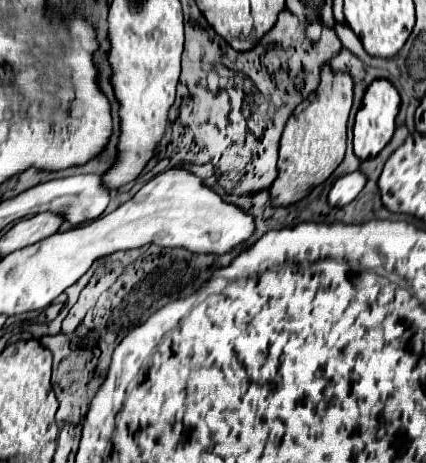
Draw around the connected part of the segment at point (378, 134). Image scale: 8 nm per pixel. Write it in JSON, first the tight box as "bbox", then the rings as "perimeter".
{"bbox":[353,79,401,161],"perimeter":[[[379,79],[379,81],[373,81],[369,85],[369,89],[363,97],[363,105],[357,111],[355,129],[353,129],[353,133],[355,133],[353,151],[359,159],[365,161],[365,159],[371,159],[371,157],[379,155],[379,151],[389,143],[389,139],[393,137],[393,131],[395,131],[395,117],[397,117],[399,105],[401,105],[399,93],[387,79]]]}

